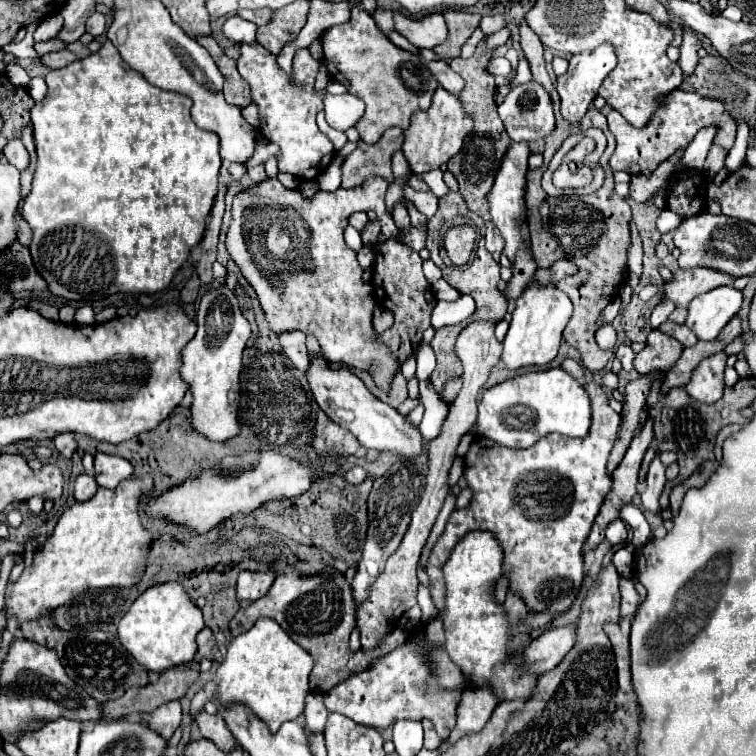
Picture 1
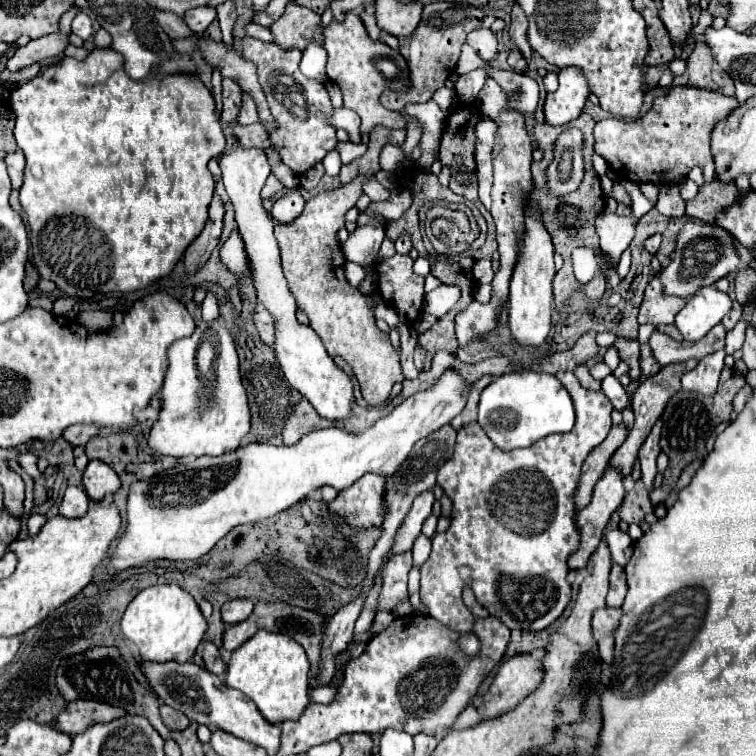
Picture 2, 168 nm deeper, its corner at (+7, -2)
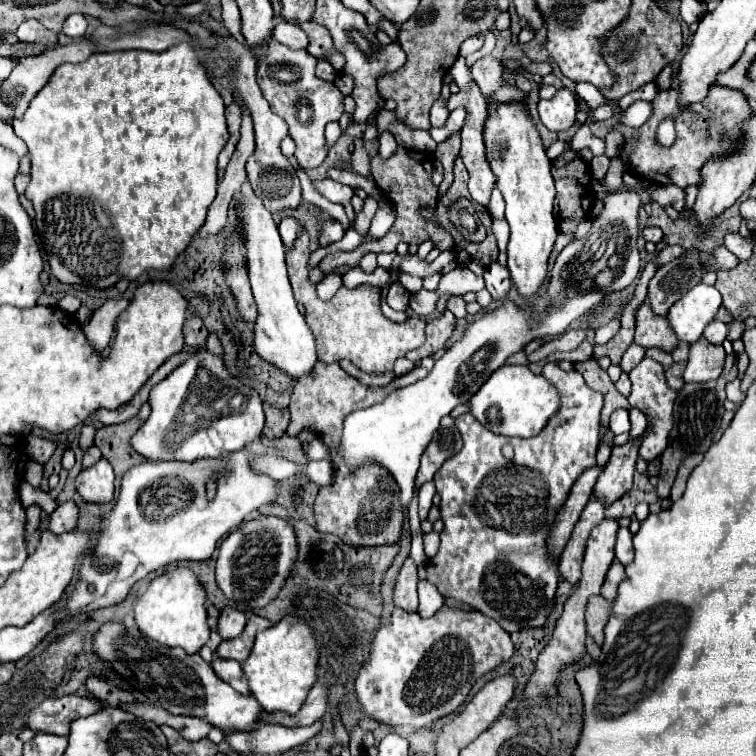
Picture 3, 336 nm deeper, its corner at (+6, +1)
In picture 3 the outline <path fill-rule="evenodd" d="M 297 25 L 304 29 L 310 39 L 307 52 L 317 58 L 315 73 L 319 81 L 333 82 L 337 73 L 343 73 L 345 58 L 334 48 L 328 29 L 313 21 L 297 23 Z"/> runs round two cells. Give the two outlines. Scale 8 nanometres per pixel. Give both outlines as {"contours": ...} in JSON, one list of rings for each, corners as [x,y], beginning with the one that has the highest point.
{"contours":[[[[313,21],[297,23],[297,25],[304,29],[308,39],[310,39],[307,52],[311,56],[314,56],[314,58],[329,60],[332,67],[337,70],[337,73],[343,73],[345,58],[334,48],[333,40],[328,33],[328,29]]],[[[324,58],[317,59],[315,73],[319,81],[323,82],[333,82],[334,78],[337,77],[337,70],[332,67],[329,60],[325,60]]]]}

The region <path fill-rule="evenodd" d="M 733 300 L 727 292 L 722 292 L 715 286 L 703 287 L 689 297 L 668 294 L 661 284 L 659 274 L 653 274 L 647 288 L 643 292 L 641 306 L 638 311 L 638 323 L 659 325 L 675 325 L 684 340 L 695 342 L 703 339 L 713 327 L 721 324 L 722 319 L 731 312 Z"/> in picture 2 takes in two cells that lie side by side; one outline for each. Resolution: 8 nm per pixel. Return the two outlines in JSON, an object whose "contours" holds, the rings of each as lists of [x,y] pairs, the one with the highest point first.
{"contours":[[[[653,274],[647,288],[643,292],[641,306],[638,311],[638,323],[659,325],[674,325],[674,320],[692,296],[681,297],[668,294],[661,284],[659,274]]],[[[715,286],[703,287],[698,289],[692,299],[677,313],[674,325],[684,340],[699,341],[713,327],[721,324],[732,308],[733,300],[727,292],[719,291]]]]}

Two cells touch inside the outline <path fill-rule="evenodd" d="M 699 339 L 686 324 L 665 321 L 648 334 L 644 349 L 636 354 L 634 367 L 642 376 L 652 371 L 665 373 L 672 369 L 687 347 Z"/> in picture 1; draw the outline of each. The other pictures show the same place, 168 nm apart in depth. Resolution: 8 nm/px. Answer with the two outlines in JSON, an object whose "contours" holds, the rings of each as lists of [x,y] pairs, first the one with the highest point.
{"contours":[[[[665,321],[660,325],[659,330],[666,333],[666,335],[670,335],[670,337],[675,337],[685,348],[696,345],[696,342],[699,341],[686,324]]],[[[659,329],[648,334],[644,349],[636,354],[634,367],[642,376],[652,371],[665,373],[672,369],[684,352],[684,345],[675,337],[666,335]]]]}

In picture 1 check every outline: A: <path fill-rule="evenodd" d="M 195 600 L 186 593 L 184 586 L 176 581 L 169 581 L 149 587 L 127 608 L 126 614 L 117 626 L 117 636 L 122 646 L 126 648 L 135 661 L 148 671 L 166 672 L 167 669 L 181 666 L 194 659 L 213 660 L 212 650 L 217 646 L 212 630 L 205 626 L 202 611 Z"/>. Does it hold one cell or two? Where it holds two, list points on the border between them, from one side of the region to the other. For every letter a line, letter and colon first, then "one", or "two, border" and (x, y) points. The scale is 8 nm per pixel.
A: two, border (205, 626), (196, 635), (196, 657)

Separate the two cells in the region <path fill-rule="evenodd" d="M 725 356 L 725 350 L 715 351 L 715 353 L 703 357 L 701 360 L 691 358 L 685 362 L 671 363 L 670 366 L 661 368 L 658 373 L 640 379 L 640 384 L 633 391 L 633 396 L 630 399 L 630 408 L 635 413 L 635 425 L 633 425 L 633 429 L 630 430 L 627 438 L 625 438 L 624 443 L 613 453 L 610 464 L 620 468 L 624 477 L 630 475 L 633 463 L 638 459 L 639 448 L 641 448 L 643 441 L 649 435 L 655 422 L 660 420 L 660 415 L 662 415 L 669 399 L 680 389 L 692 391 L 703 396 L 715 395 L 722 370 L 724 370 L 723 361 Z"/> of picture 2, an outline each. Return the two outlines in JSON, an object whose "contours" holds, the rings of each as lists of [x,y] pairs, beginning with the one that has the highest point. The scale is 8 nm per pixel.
{"contours":[[[[720,350],[699,360],[695,368],[682,376],[682,389],[703,396],[715,395],[722,370],[724,370],[725,356],[725,350]]],[[[691,358],[687,359],[685,362],[671,363],[670,366],[661,368],[658,373],[654,375],[649,375],[649,377],[644,377],[640,379],[640,384],[636,390],[633,391],[633,396],[630,399],[630,408],[632,408],[633,413],[635,413],[635,425],[633,429],[630,430],[627,438],[625,438],[624,443],[615,450],[611,458],[611,465],[620,468],[625,476],[630,475],[633,463],[638,459],[638,451],[645,441],[647,435],[651,431],[655,422],[660,420],[660,415],[662,415],[664,408],[667,406],[667,402],[674,393],[682,389],[681,378],[687,371],[691,371],[695,368],[696,363],[699,363],[700,359]]]]}

